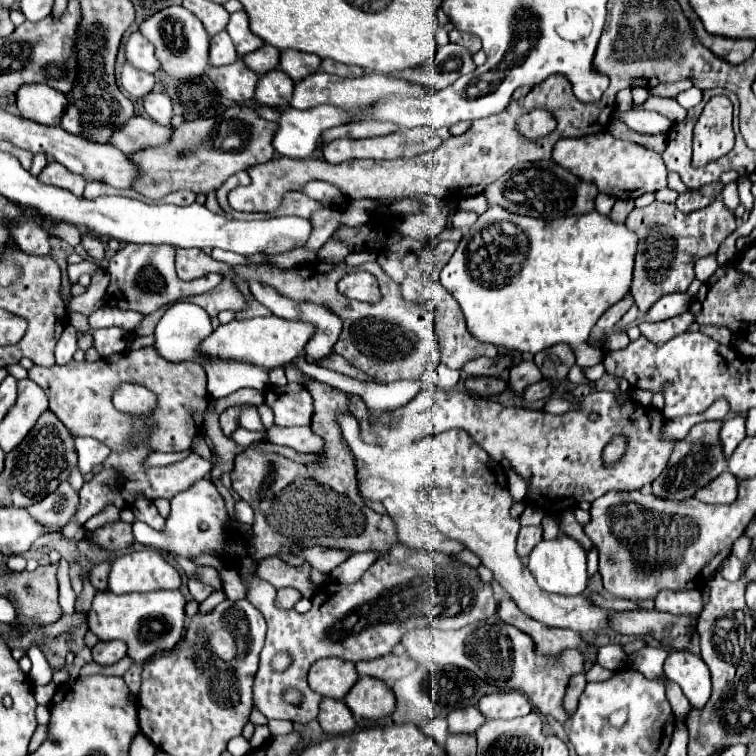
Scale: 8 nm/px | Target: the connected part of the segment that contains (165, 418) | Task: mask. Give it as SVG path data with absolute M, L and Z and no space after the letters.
M152 346L112 354L108 358L100 358L98 362L72 360L64 366L32 366L28 370L28 378L46 390L50 410L74 436L96 438L114 452L126 450L130 446L130 434L136 434L146 426L142 418L136 420L134 416L112 406L112 390L124 382L138 382L140 386L152 390L158 398L154 408L154 430L150 434L150 448L154 448L154 452L190 450L208 406L204 368L194 362L168 362L166 358L160 358Z

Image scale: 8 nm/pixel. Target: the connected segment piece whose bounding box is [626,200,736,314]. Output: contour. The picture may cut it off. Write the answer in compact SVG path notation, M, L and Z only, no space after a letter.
M716 200L704 210L690 214L680 212L674 204L652 202L646 208L634 208L626 218L626 226L640 238L630 294L638 310L644 314L664 294L686 292L694 280L694 262L706 254L716 252L724 238L736 230L736 220L734 214L722 204L722 200Z

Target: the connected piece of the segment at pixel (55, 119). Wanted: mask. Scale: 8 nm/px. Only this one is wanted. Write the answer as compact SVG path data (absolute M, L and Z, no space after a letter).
M24 84L16 92L16 106L20 116L34 120L38 124L58 126L60 118L68 106L66 94L44 86L44 84Z

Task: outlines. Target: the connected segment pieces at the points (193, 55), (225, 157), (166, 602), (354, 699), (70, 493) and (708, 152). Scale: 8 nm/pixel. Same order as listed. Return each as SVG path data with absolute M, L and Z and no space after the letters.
M168 6L152 16L148 16L138 32L148 38L148 42L156 48L156 58L162 64L162 70L176 80L188 80L204 74L204 68L208 64L208 34L202 26L202 22L192 16L184 6Z
M232 106L230 110L234 110L234 120L244 120L244 124L250 126L250 140L242 150L224 152L214 148L212 122L206 122L202 118L184 122L180 128L174 130L174 136L168 144L158 148L146 148L130 156L140 166L140 170L144 170L144 174L134 184L134 190L150 200L162 200L166 194L178 190L208 195L212 190L218 190L232 174L246 170L248 166L254 164L268 162L274 156L272 134L276 134L276 122L268 122L260 118L250 106Z
M158 590L148 594L122 594L98 592L92 608L88 612L88 630L98 636L98 640L122 640L128 644L128 656L134 660L134 668L124 676L132 694L138 694L141 685L140 664L158 650L170 650L180 638L184 628L184 596L178 590Z
M368 676L360 678L354 684L354 688L346 694L344 702L354 716L368 718L368 720L392 716L392 712L396 710L394 692L382 680L368 678Z
M62 482L54 494L48 494L42 502L28 506L28 514L46 528L62 528L76 512L78 496L68 482Z
M712 96L696 122L692 166L704 166L728 154L734 146L732 102L726 96Z

